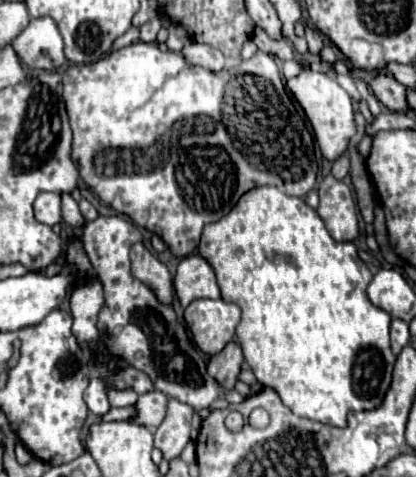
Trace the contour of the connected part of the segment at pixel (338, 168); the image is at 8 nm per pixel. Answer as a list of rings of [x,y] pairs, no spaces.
[[[342,155],[338,161],[334,161],[332,165],[332,175],[338,177],[338,179],[344,179],[350,171],[350,157],[348,155]]]

